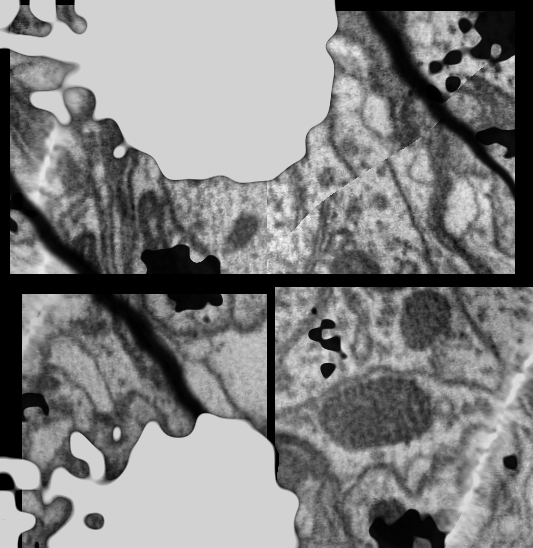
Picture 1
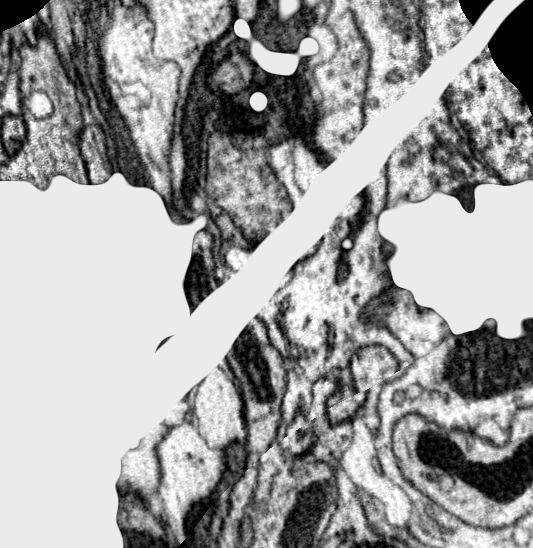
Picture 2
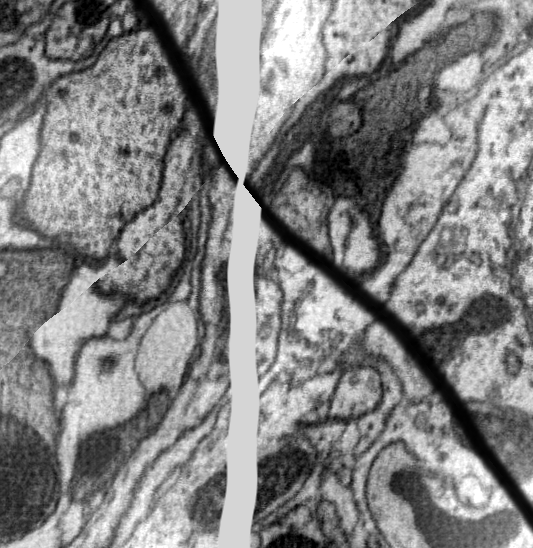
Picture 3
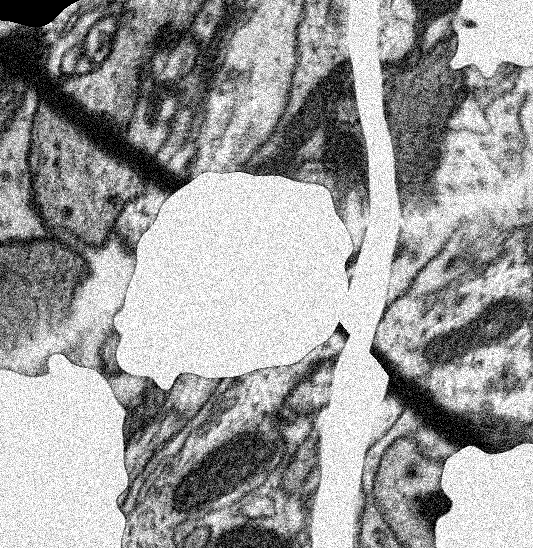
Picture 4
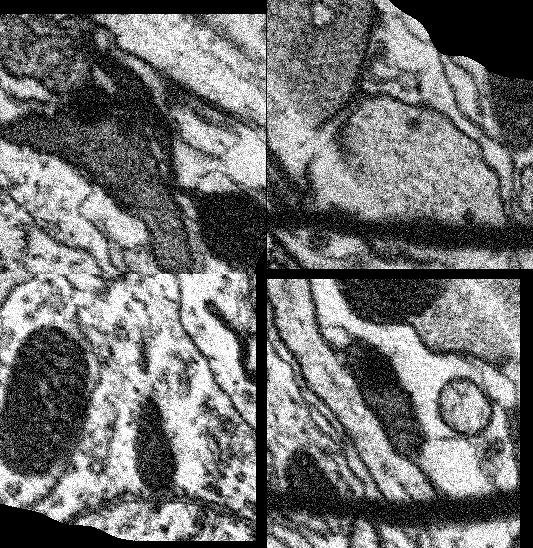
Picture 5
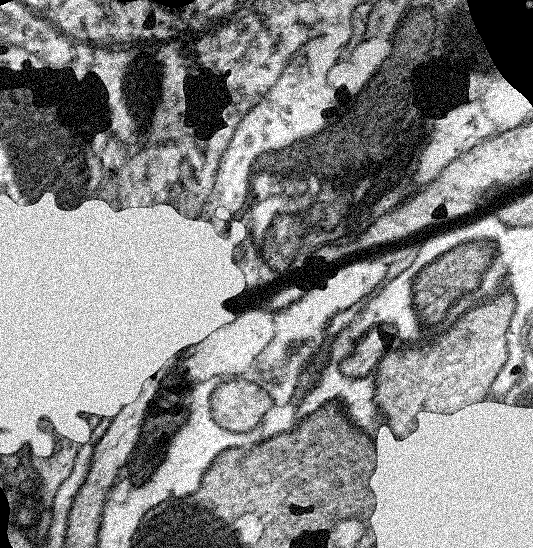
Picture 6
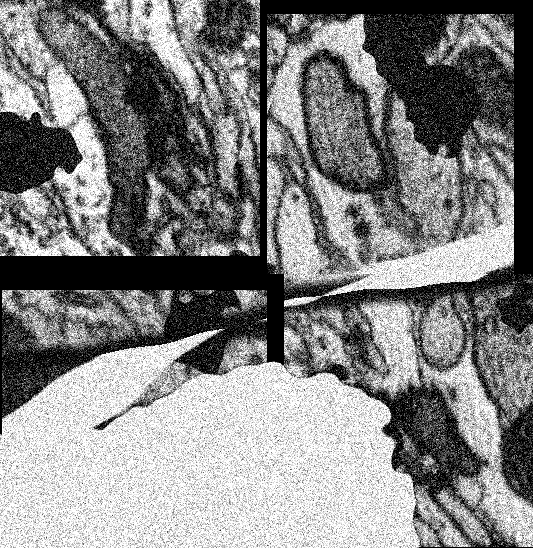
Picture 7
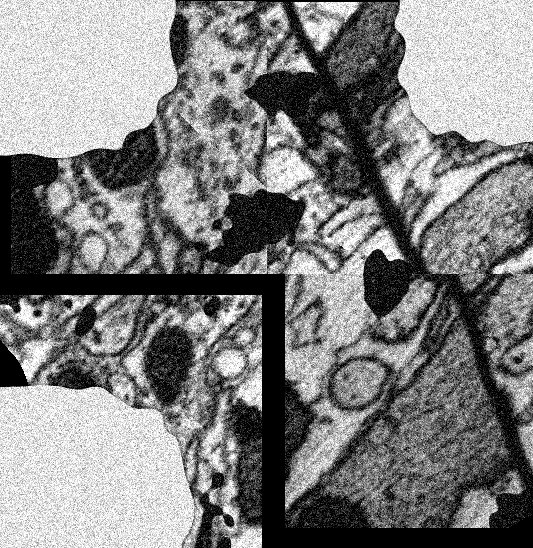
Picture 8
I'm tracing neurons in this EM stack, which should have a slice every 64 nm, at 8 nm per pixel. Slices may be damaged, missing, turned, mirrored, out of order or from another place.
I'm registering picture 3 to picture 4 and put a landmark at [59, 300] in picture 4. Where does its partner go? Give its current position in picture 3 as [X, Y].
[55, 298]

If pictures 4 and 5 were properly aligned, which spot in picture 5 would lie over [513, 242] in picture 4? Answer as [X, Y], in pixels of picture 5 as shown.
[227, 476]

